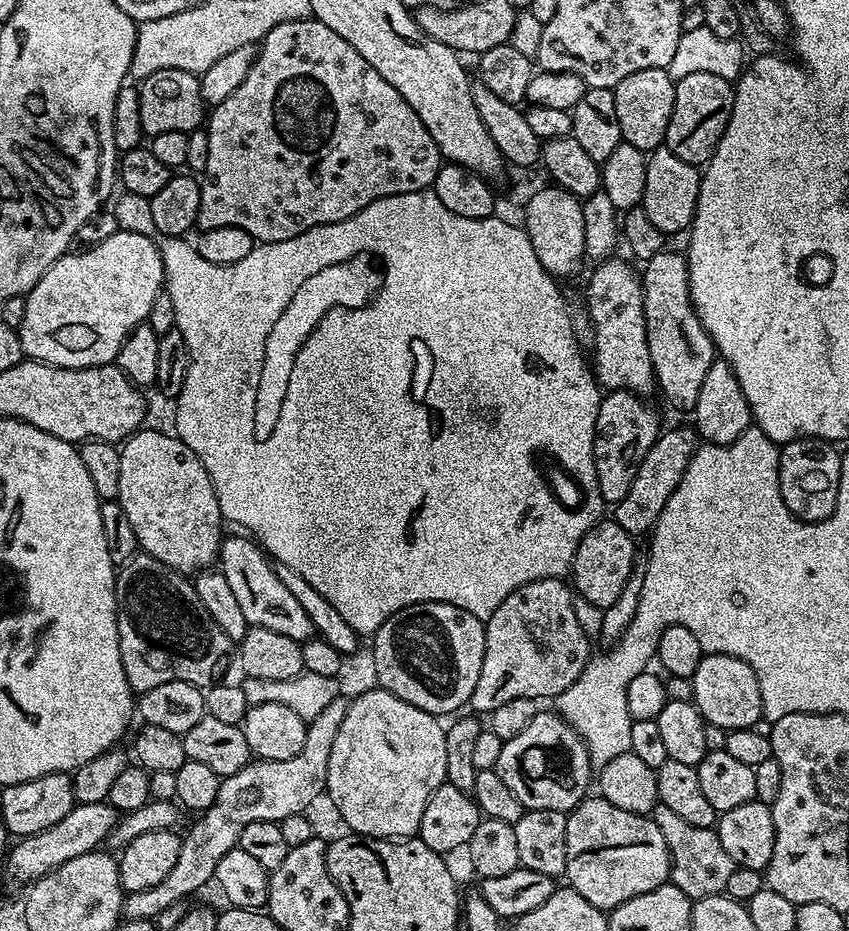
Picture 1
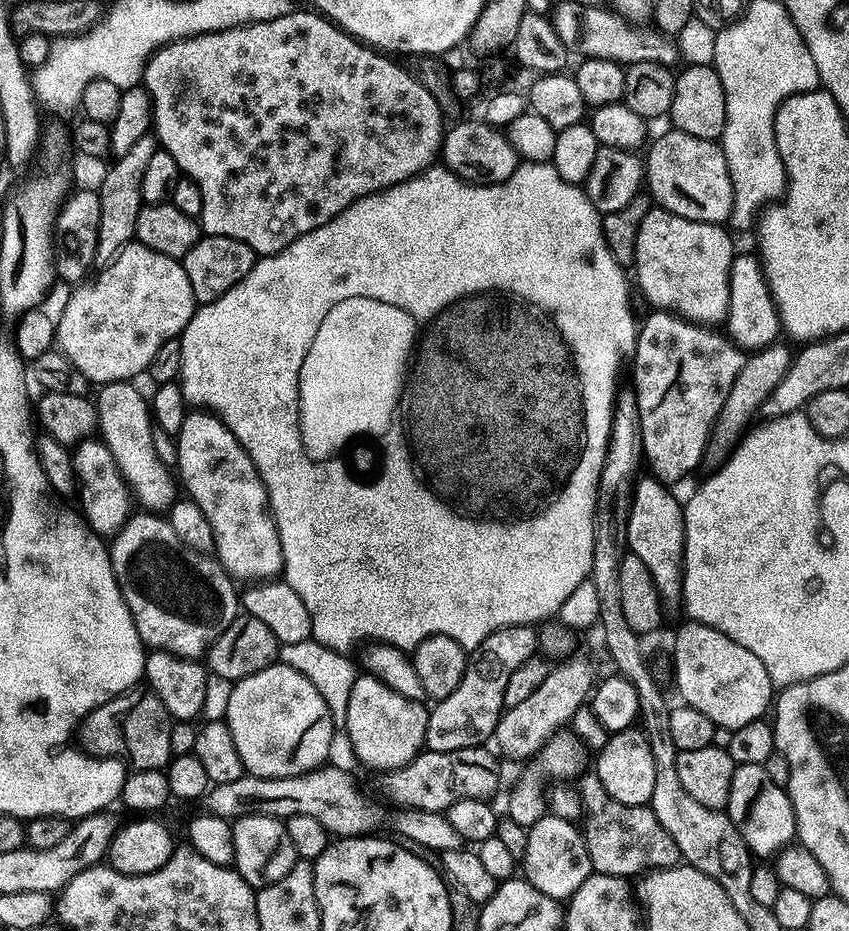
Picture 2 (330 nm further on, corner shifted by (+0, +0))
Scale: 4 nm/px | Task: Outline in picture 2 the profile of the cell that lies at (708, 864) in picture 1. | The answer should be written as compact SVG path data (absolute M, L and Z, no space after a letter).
M595 774L585 775L579 781L578 788L587 812L586 839L593 873L633 878L632 876L636 875L639 877L645 870L674 868L681 863L678 842L674 842L674 838L666 834L662 822L658 822L651 807L643 804L638 806L619 804L601 788L600 779Z

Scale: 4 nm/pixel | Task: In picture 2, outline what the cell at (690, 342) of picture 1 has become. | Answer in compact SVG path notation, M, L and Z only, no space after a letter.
M652 206L642 220L637 234L634 284L652 303L653 309L671 312L699 326L720 326L728 319L730 302L730 270L732 269L733 233L727 227L706 222L694 222L667 212L665 208Z

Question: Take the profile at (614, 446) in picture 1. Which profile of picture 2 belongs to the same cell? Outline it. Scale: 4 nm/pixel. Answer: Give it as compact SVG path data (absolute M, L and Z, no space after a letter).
M659 310L649 311L644 324L639 325L636 334L636 347L632 356L631 387L638 402L638 418L640 419L640 446L643 463L652 472L651 475L665 486L671 486L691 473L692 466L697 466L703 459L708 435L712 432L712 423L726 400L726 394L734 387L734 378L742 370L746 356L737 348L727 335L699 326L681 319L671 312Z

